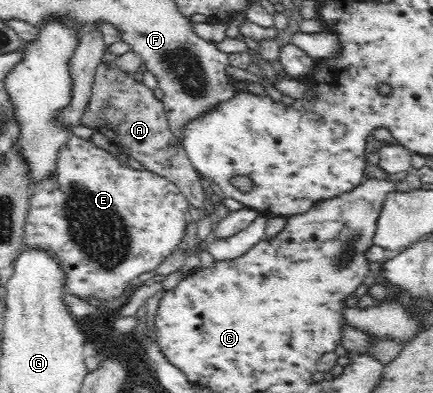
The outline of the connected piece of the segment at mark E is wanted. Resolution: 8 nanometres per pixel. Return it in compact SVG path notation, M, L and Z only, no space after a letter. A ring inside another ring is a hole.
M69 132L64 139L64 144L56 149L56 160L54 161L54 172L50 176L43 176L38 180L30 180L27 186L26 210L24 211L23 229L20 234L20 247L23 251L36 249L46 253L60 269L62 273L62 285L64 290L82 300L95 297L99 301L109 301L119 297L125 291L129 282L139 275L156 269L181 243L185 235L189 219L189 203L186 197L179 191L178 187L165 177L146 169L137 169L127 163L123 163L117 153L113 154L97 147L92 140L79 137L74 132Z

